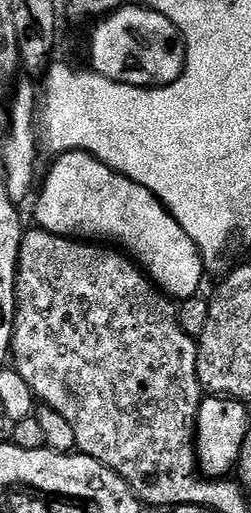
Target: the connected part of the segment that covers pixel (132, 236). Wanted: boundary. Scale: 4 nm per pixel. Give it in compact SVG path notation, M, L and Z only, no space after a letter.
M60 153L54 160L38 190L34 221L38 228L58 237L122 247L126 256L176 302L200 292L199 284L205 272L203 254L193 239L185 235L181 223L173 219L170 211L150 191L88 153Z

